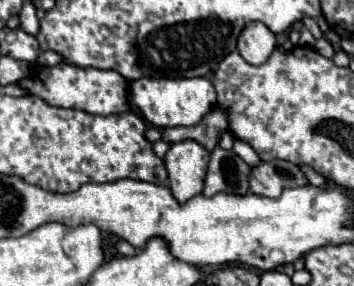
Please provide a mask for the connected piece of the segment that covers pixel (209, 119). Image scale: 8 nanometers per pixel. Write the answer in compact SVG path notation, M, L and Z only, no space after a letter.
M214 107L198 125L192 127L176 127L176 129L164 129L162 131L162 141L184 141L184 139L196 139L200 145L204 145L208 151L212 151L218 141L222 131L228 129L228 113L222 107Z

